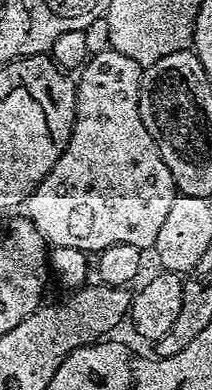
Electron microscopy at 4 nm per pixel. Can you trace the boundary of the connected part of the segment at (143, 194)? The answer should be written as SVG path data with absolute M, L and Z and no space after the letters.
M103 48L91 55L80 67L76 83L76 115L70 132L70 140L58 156L54 168L38 184L26 203L26 217L44 237L49 247L65 246L85 252L99 252L116 244L134 244L141 252L155 247L158 232L178 191L154 136L146 132L142 116L138 112L140 71L138 60L130 60L122 52Z

